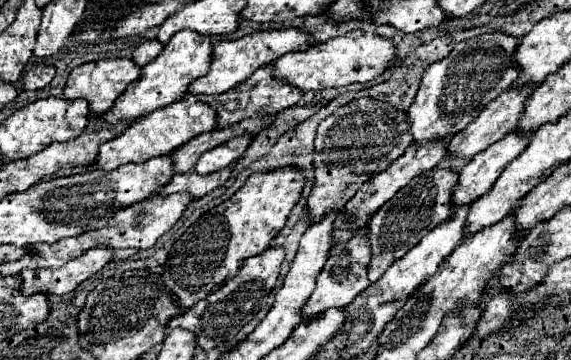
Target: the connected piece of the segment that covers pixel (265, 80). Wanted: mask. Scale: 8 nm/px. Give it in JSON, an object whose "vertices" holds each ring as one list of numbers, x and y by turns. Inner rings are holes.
{"vertices":[[264,66,260,70,256,70,248,82,242,82,242,86,234,86,234,90,228,90,226,94,220,96,206,96,204,102,210,104,216,110,216,118,218,118,218,126,230,126,236,122,242,122,246,118,268,118,268,116,276,116,278,112,282,112,288,106,294,106,298,100,302,98,302,90,288,86,286,82,276,82,272,78,272,66]]}

